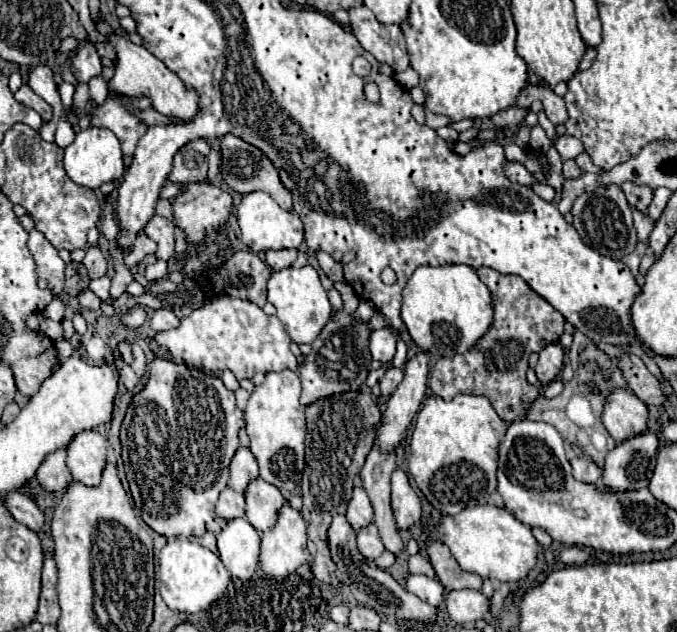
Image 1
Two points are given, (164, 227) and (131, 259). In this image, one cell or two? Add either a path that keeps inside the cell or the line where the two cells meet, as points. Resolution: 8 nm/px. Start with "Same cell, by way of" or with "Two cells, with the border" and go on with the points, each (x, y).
Two cells, with the border (143, 233), (147, 234), (151, 239), (153, 239), (153, 241), (155, 241), (155, 243), (157, 243), (158, 249), (155, 254)

